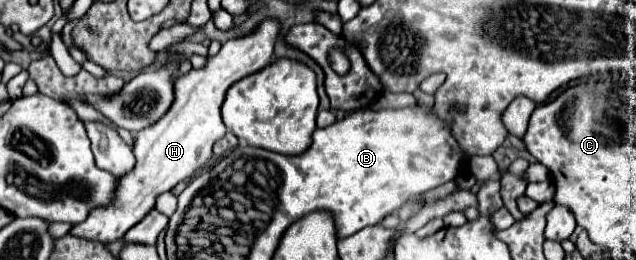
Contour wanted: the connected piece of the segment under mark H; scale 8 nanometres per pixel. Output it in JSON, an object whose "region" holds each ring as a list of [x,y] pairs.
{"region":[[[263,20],[253,34],[225,42],[217,56],[207,58],[205,68],[179,76],[175,82],[175,102],[169,108],[169,114],[165,114],[157,126],[149,126],[149,130],[135,134],[133,154],[137,164],[129,174],[125,174],[125,178],[119,178],[117,202],[113,202],[113,206],[93,210],[93,214],[89,214],[85,222],[73,226],[69,234],[85,240],[101,240],[105,244],[123,238],[129,228],[141,222],[155,208],[159,194],[175,188],[179,182],[193,176],[193,172],[199,170],[205,162],[209,162],[213,156],[213,144],[227,132],[221,120],[221,104],[227,90],[231,84],[249,74],[255,74],[273,60],[277,32],[277,20]]]}

